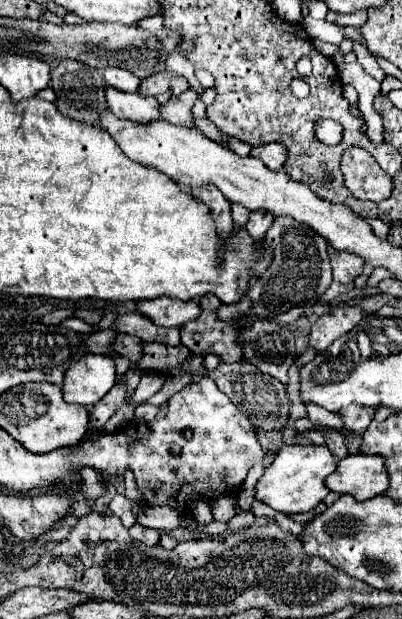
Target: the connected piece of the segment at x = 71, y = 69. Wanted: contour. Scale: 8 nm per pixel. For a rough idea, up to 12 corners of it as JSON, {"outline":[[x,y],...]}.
{"outline":[[62,60],[50,74],[58,110],[96,126],[106,110],[98,70]]}

